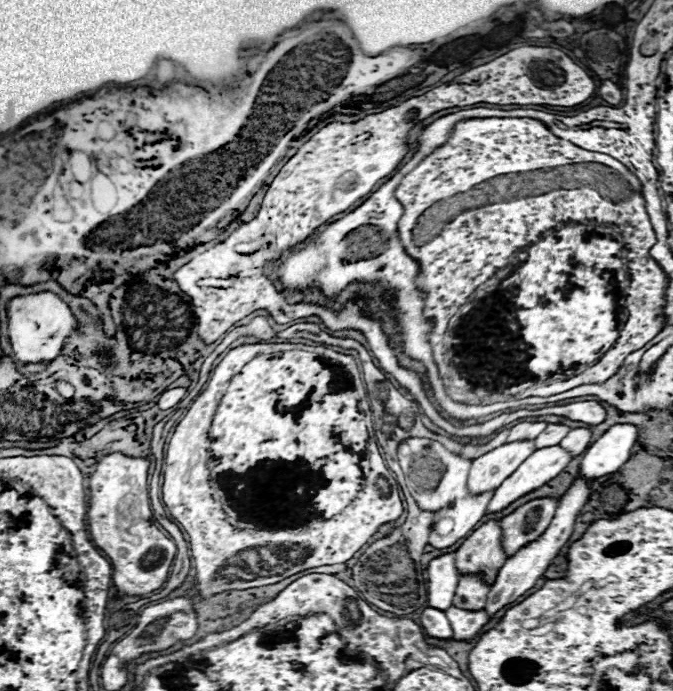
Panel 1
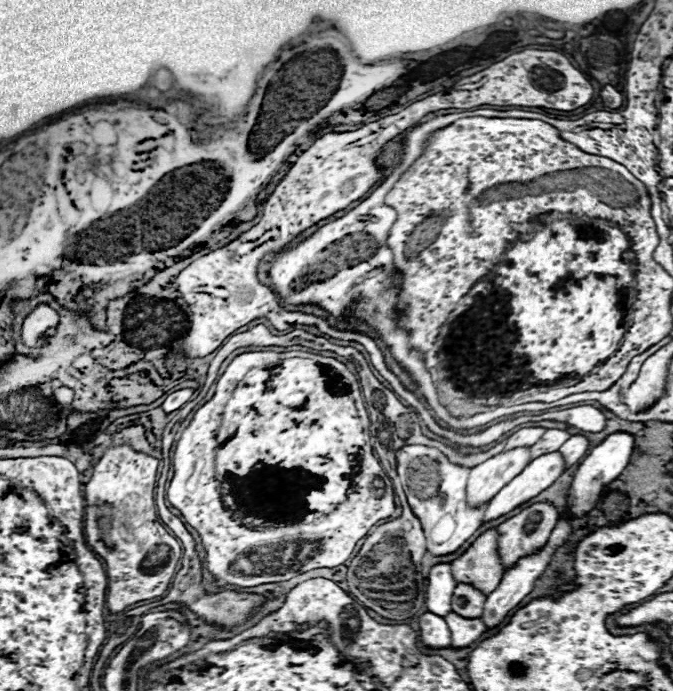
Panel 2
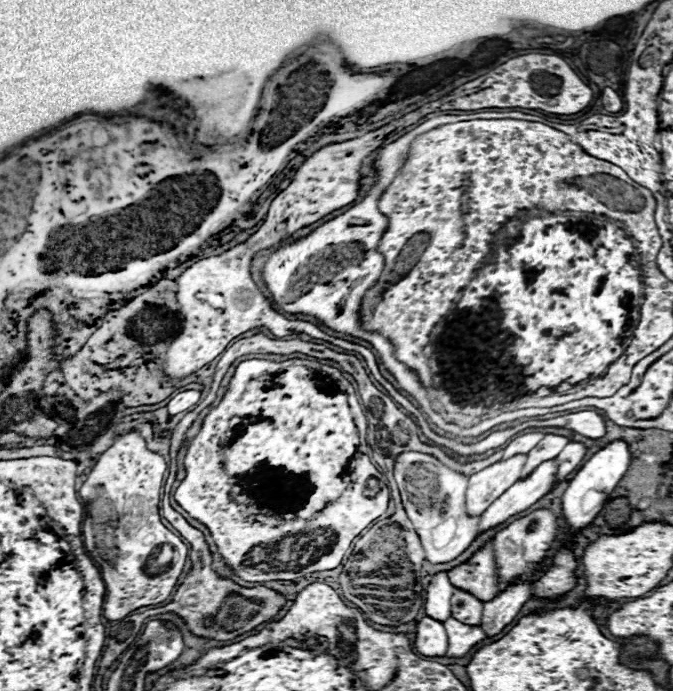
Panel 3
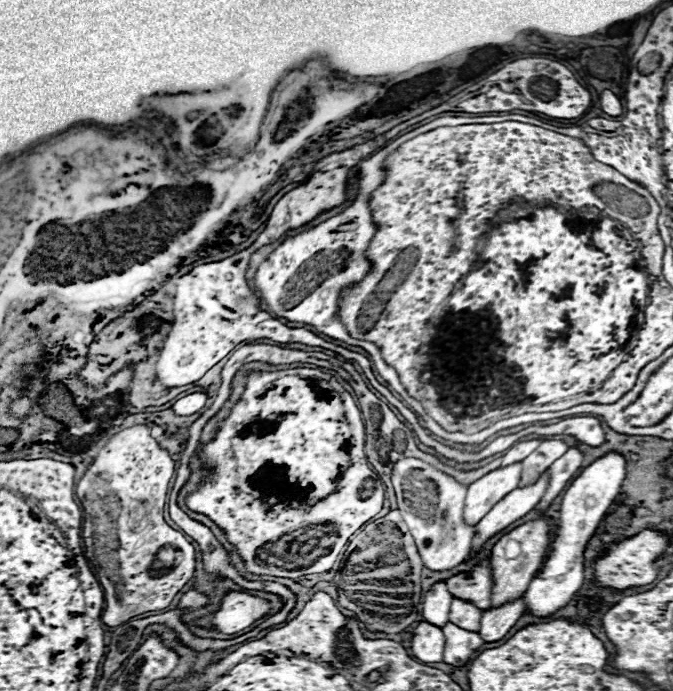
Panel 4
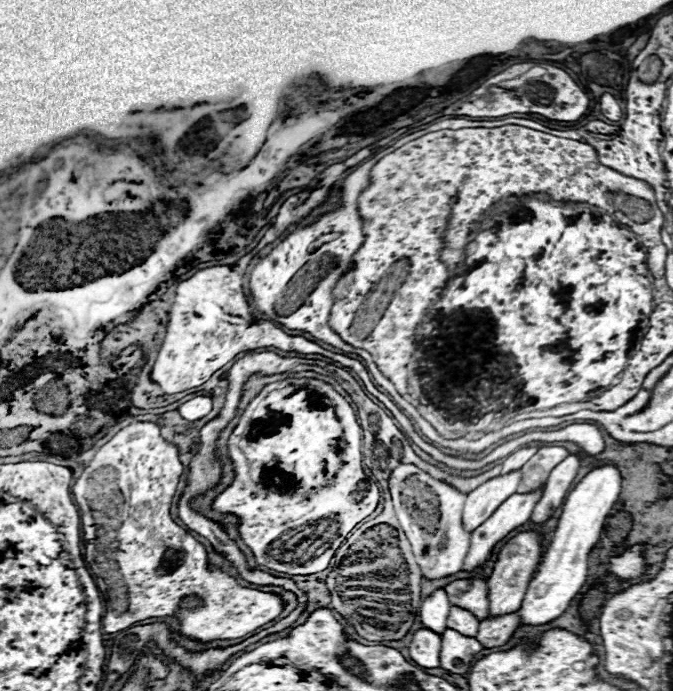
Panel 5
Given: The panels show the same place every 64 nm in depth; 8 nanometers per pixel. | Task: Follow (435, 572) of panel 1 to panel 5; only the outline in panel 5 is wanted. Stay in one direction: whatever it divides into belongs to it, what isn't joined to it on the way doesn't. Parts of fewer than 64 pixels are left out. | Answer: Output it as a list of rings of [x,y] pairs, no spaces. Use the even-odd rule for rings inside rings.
[[[444,588],[434,590],[428,598],[424,598],[422,606],[420,606],[420,622],[422,626],[442,634],[446,630],[446,620],[448,620],[448,612],[450,612],[450,600],[446,596]]]

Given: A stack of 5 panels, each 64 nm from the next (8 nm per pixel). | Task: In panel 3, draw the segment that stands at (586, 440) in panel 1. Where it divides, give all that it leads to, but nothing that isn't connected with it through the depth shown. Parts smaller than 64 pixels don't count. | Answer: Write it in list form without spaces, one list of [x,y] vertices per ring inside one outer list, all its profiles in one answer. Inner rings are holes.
[[[570,440],[564,450],[558,454],[558,474],[556,474],[556,482],[564,480],[566,474],[570,474],[572,470],[576,470],[582,464],[582,458],[586,454],[586,446],[582,442],[574,442]]]

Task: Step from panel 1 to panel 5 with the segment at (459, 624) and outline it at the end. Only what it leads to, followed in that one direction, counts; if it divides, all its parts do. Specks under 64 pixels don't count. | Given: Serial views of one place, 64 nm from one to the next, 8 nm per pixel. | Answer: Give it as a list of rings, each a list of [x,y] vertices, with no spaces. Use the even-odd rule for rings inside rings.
[[[446,628],[442,634],[440,666],[452,674],[466,674],[480,650],[482,644],[476,638],[466,638],[464,634]]]

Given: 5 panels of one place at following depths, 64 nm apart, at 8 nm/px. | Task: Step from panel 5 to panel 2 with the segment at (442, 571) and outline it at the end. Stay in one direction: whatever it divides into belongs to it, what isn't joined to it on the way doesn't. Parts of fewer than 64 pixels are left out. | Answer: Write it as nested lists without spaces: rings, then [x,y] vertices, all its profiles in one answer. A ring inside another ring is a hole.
[[[408,444],[396,452],[398,474],[402,480],[402,488],[406,492],[408,504],[414,514],[424,520],[426,546],[432,554],[450,554],[458,546],[462,546],[468,538],[474,536],[478,526],[482,524],[484,506],[468,506],[466,502],[466,478],[468,468],[452,464],[438,448]]]

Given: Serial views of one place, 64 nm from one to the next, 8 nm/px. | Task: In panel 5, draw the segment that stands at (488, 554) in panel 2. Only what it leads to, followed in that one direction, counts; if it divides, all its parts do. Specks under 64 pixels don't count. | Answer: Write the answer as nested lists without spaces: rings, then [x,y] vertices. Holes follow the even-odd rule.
[[[460,578],[446,586],[446,594],[452,604],[472,610],[476,618],[484,620],[488,616],[488,582],[484,578]]]

